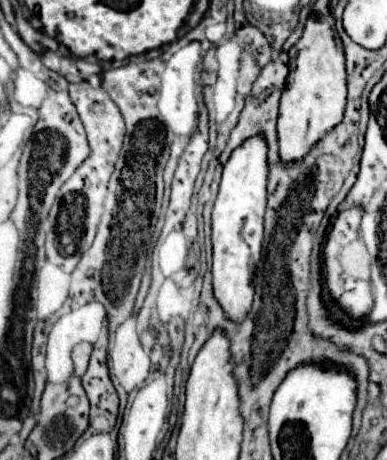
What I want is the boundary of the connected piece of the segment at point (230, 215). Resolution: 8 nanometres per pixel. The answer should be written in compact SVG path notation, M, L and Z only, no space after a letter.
M261 134L245 140L223 168L213 206L213 296L233 322L243 322L253 304L255 270L263 244L263 214L267 204L267 144Z

